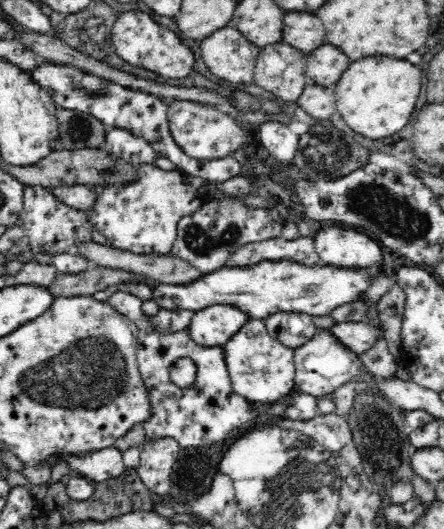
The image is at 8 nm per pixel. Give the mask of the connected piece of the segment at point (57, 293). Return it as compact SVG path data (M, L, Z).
M92 265L76 274L58 273L48 290L56 298L93 296L98 291L108 289L112 285L120 285L120 283L142 284L152 290L156 289L159 284L150 280L150 277L140 276L130 271Z

